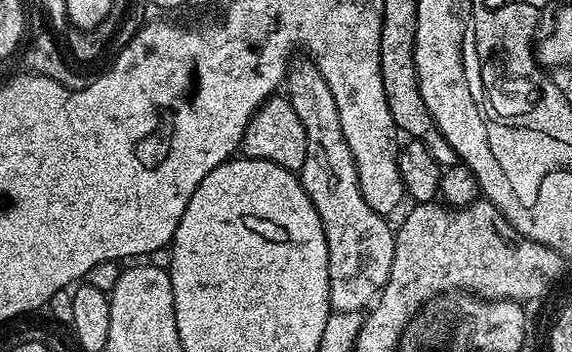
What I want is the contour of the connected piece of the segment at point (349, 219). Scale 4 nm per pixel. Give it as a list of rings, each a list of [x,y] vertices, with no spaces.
[[[309,57],[291,62],[284,84],[285,98],[290,100],[300,125],[304,125],[304,141],[308,141],[308,153],[300,172],[302,188],[308,193],[316,213],[320,213],[322,228],[328,241],[328,285],[330,286],[330,305],[334,311],[365,312],[382,293],[382,287],[388,281],[394,256],[393,226],[389,227],[387,216],[376,213],[368,205],[360,189],[360,164],[354,159],[350,148],[347,128],[340,117],[340,109],[326,78],[320,73],[317,63]]]

